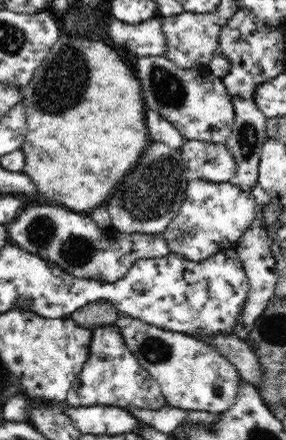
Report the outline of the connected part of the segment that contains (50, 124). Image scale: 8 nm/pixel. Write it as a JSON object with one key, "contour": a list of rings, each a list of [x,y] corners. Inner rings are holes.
{"contour":[[[61,33],[43,64],[21,88],[21,93],[27,120],[25,141],[20,148],[25,155],[25,168],[21,173],[31,177],[39,193],[50,204],[89,216],[93,210],[105,204],[115,185],[151,146],[145,100],[137,73],[129,64],[125,64],[125,58],[109,44]]]}

